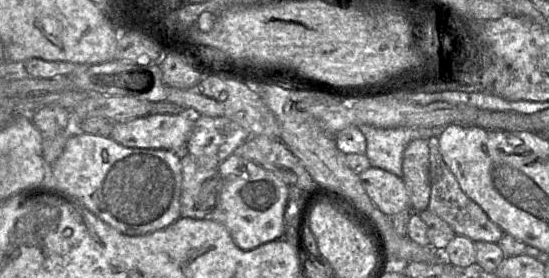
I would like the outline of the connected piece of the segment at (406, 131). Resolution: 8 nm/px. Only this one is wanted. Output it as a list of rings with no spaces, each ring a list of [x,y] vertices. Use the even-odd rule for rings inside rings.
[[[360,125],[358,128],[366,138],[365,155],[367,156],[371,167],[383,169],[401,178],[403,176],[403,153],[406,146],[415,139],[429,140],[429,138],[432,136],[439,136],[442,129],[425,127],[377,128],[369,125]]]

